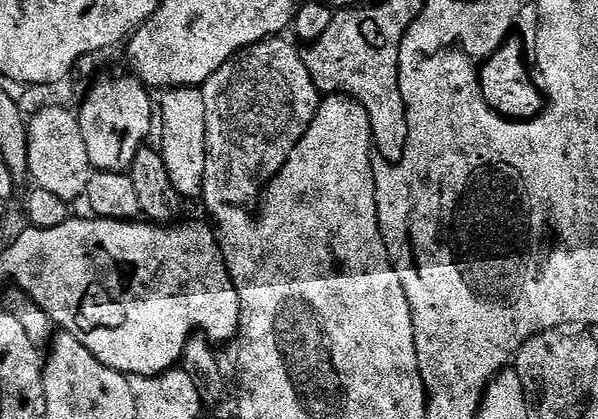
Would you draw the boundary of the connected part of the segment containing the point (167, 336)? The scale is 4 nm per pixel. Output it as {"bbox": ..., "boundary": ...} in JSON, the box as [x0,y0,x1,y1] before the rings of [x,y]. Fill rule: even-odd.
{"bbox":[24,217,240,377],"boundary":[[[70,217],[54,229],[38,229],[31,225],[25,226],[24,279],[28,283],[32,283],[36,279],[40,288],[34,291],[35,298],[42,310],[48,314],[53,324],[63,334],[74,337],[90,351],[93,357],[102,361],[102,365],[106,365],[115,371],[121,371],[123,375],[129,377],[160,375],[164,371],[171,371],[183,360],[185,343],[197,333],[203,335],[213,345],[219,345],[219,343],[231,344],[235,340],[236,331],[240,328],[238,289],[234,289],[234,281],[230,277],[228,267],[224,264],[224,258],[220,252],[220,240],[217,239],[215,230],[209,224],[207,227],[204,223],[177,222],[175,225],[167,227],[151,221],[87,218],[76,219],[76,217]]]}

